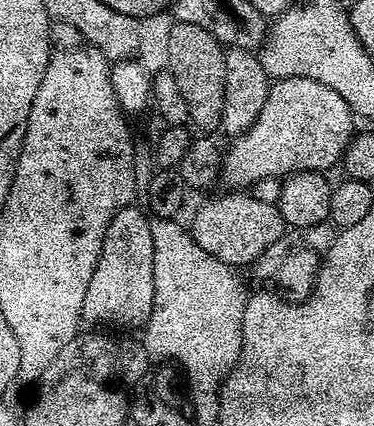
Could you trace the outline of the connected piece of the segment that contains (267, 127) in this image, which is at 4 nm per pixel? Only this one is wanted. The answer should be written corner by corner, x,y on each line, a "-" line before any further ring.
282,78
273,81
268,87
266,104
262,104
262,112
254,120
254,124
245,134
239,135
236,142
222,158
222,182
228,188
250,188
258,180
266,176
283,179
297,170
331,171
331,166
341,161
348,141
354,133
354,115
352,109
334,92
334,88
326,88
326,84
318,84
309,78

